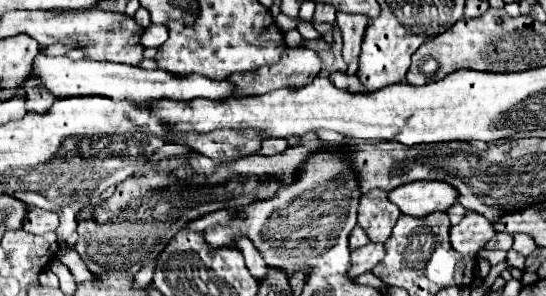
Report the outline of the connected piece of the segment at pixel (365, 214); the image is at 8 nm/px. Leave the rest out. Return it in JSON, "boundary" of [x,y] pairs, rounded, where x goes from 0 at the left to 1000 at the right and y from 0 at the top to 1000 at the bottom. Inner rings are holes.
{"boundary":[[[683,639],[658,672],[658,760],[672,780],[679,814],[705,821],[731,740],[734,713],[712,679],[709,652]]]}

